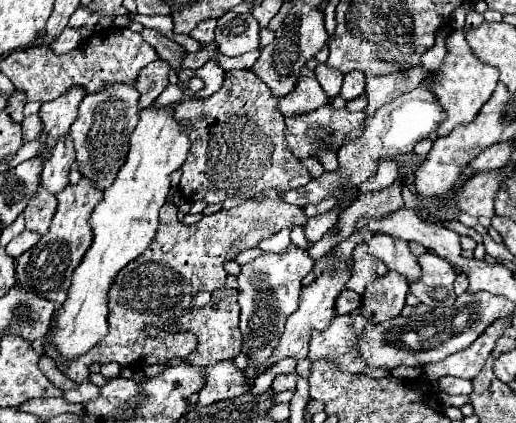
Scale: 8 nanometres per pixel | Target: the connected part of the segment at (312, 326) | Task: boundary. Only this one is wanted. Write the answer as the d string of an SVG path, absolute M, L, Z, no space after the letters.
M323 273L315 283L311 283L309 287L303 287L303 289L301 289L299 309L287 319L287 323L285 323L285 333L283 333L279 345L275 347L273 355L271 355L265 363L257 365L257 371L259 371L259 373L269 371L271 367L275 367L275 365L277 365L281 359L285 359L285 357L293 357L293 359L297 359L297 361L303 361L303 359L307 357L307 347L309 347L311 331L315 331L315 329L317 329L317 331L323 331L323 329L329 327L331 319L335 317L335 315L333 315L333 301L335 301L337 295L345 289L345 283L349 281L349 277L351 277L351 273L337 273L337 275Z

